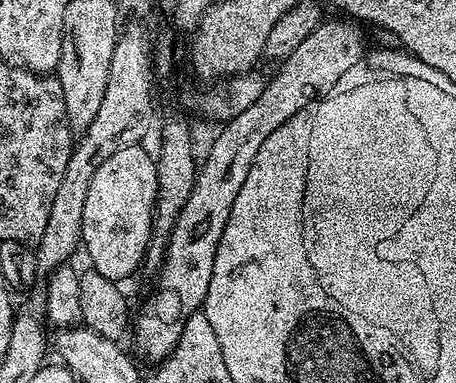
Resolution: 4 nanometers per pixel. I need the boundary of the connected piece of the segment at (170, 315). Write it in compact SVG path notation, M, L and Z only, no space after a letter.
M353 19L341 20L345 21L322 20L321 25L276 66L277 74L266 80L259 99L218 128L221 130L205 161L203 157L200 162L195 187L183 211L179 211L179 219L169 236L165 262L155 277L157 290L146 299L141 314L138 317L136 314L131 325L138 351L150 357L153 363L160 363L171 355L179 343L179 335L183 335L183 323L204 306L211 271L215 267L215 251L223 239L223 227L229 223L235 195L239 195L239 187L247 180L247 171L251 171L251 163L255 163L255 155L259 155L259 147L263 147L267 135L279 131L283 123L336 89L365 56L367 46L361 34L362 26Z

